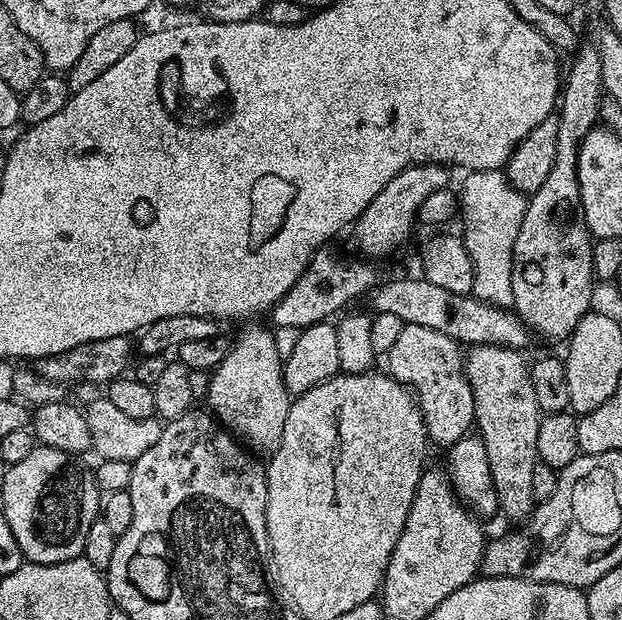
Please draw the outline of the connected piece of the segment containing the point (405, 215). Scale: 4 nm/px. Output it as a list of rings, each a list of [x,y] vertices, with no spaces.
[[[436,164],[408,166],[403,172],[399,172],[399,176],[395,176],[395,180],[391,180],[391,184],[387,184],[387,188],[383,188],[383,192],[379,192],[379,196],[375,196],[371,204],[367,204],[365,211],[353,223],[351,233],[358,248],[362,250],[358,251],[370,259],[378,260],[384,254],[399,249],[408,240],[413,226],[418,225],[419,204],[423,204],[423,200],[427,200],[431,192],[446,189],[450,185],[449,174],[446,167]]]

